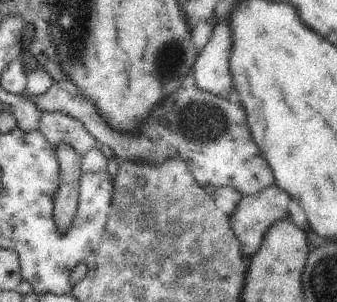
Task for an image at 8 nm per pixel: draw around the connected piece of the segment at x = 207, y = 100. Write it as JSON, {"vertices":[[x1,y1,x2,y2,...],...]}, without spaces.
{"vertices":[[54,84,37,96,27,91,20,95,30,99,38,111,60,112,80,120,95,139,108,145,121,161,163,162,165,159,180,156,201,186,208,183,212,189,218,186,236,188,244,198,264,191,275,183,268,162,251,139,243,106,223,100,198,87,182,87,162,99,162,103,154,105,154,111,150,111,149,118,131,132,115,130,103,115,99,114,94,103,76,95,69,88]]}

